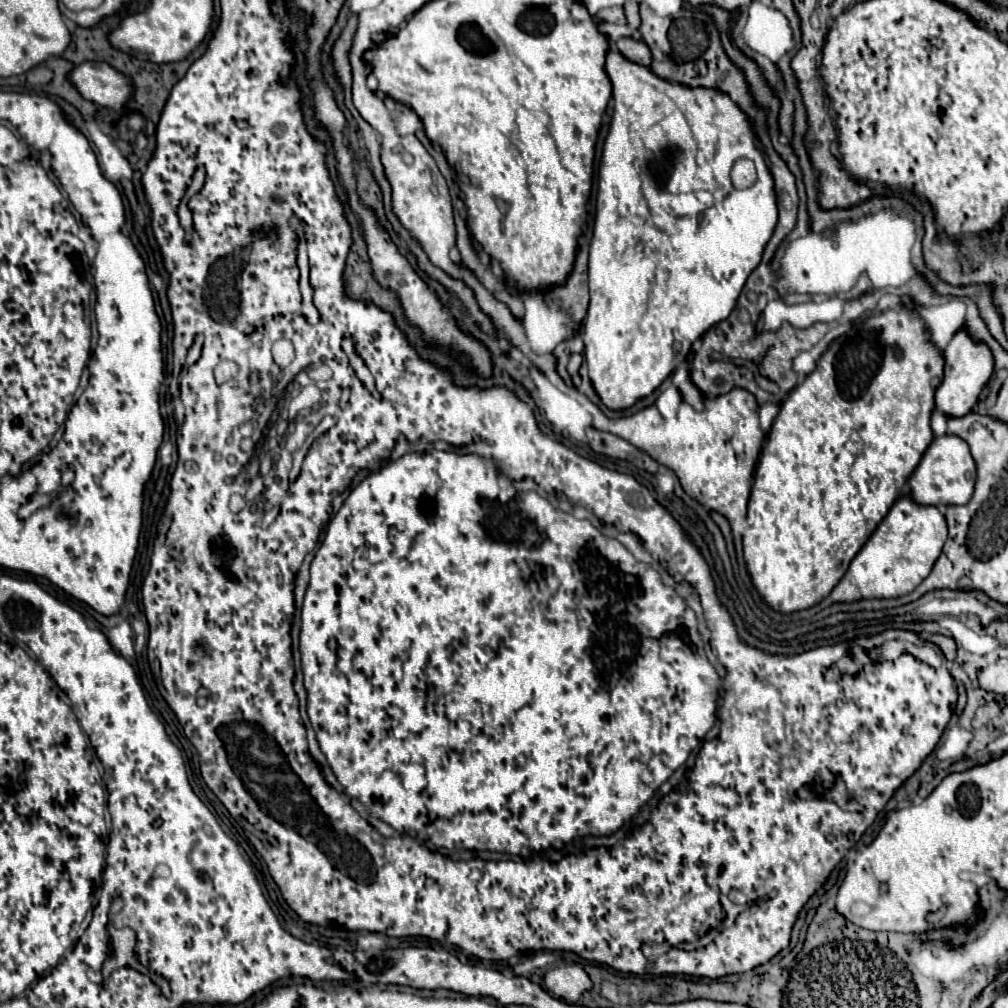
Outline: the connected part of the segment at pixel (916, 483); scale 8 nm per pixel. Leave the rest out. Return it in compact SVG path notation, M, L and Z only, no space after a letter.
M942 435L930 443L926 453L922 455L922 461L914 469L910 477L910 497L918 505L964 505L974 493L974 483L976 465L968 445L956 435Z

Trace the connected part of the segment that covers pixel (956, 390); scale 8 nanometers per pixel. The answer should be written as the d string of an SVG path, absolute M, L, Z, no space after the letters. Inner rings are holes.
M958 331L944 351L944 377L940 387L936 389L934 409L944 413L946 417L964 417L966 413L970 413L986 381L990 379L992 369L994 369L994 361L992 361L990 349L984 343L974 341L966 331Z

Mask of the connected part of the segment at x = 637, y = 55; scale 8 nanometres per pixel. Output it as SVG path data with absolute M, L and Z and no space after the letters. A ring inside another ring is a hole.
M624 37L624 39L618 39L618 49L620 53L632 61L632 63L638 63L638 65L644 65L648 67L652 63L652 57L650 57L650 49L646 47L646 43L642 41L634 41L630 37Z

